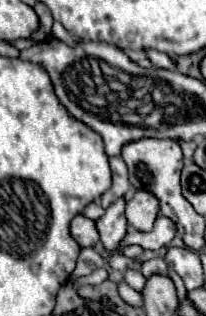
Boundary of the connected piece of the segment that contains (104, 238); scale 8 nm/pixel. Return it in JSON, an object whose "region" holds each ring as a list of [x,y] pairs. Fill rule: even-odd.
{"region":[[[119,197],[115,203],[111,203],[103,217],[95,221],[97,231],[101,235],[101,243],[107,251],[115,251],[119,247],[119,241],[127,233],[127,219],[125,219],[125,197]]]}

